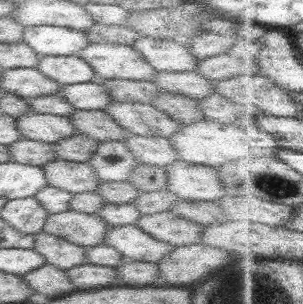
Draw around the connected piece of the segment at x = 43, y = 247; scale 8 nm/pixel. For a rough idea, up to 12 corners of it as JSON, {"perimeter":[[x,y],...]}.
{"perimeter":[[42,230],[30,248],[61,270],[84,264],[85,248]]}

